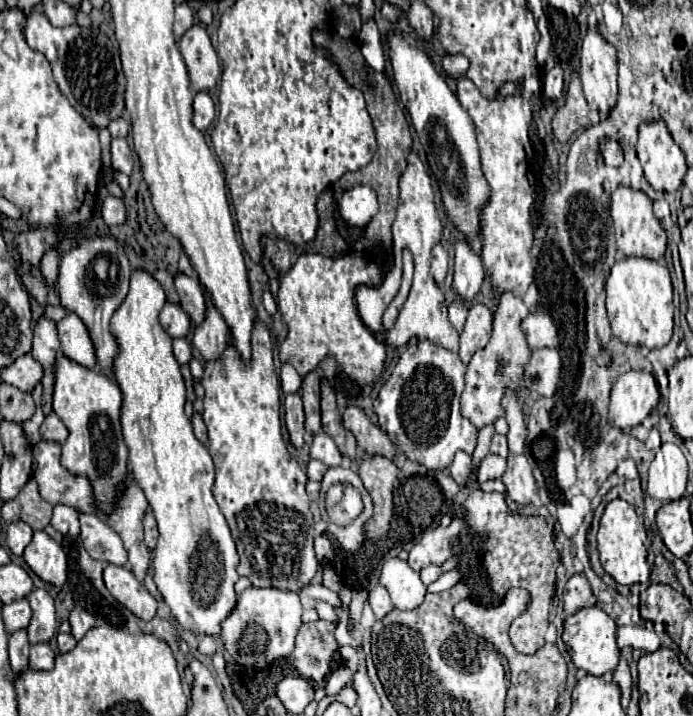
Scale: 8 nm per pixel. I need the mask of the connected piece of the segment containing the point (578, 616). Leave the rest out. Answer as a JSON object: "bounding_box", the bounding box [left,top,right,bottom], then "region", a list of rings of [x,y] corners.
{"bounding_box":[562,606,620,676],"region":[[[588,606],[568,616],[564,620],[562,640],[568,646],[568,654],[578,670],[584,670],[592,676],[604,676],[616,670],[620,656],[620,650],[616,646],[616,624],[600,606]]]}

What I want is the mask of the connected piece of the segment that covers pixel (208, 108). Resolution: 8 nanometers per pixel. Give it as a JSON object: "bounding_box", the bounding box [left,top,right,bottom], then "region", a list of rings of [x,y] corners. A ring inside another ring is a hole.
{"bounding_box":[192,92,214,132],"region":[[[198,92],[196,96],[194,96],[194,104],[192,104],[192,110],[194,110],[194,114],[192,114],[192,124],[194,124],[194,128],[198,128],[200,132],[206,132],[208,130],[208,126],[212,124],[212,120],[214,120],[214,102],[212,102],[212,98],[206,94],[206,92]]]}

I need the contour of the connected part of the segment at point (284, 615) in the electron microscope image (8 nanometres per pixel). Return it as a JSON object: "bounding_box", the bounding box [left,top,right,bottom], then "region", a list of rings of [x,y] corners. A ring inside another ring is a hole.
{"bounding_box":[220,588,302,672],"region":[[[246,588],[228,618],[220,624],[220,638],[224,642],[224,658],[246,672],[266,672],[274,662],[290,658],[294,652],[294,638],[302,626],[302,604],[298,594],[286,594],[282,590],[258,590]]]}

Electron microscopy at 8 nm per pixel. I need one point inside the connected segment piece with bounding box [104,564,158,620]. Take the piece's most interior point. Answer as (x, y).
(122, 584)

